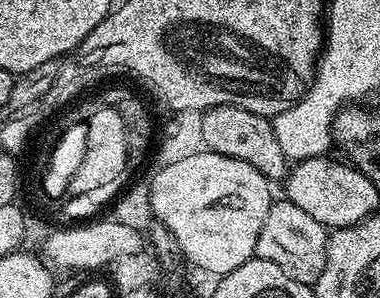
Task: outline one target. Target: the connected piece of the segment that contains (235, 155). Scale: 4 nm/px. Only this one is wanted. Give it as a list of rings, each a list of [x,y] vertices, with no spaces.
[[[214,105],[203,110],[201,139],[205,150],[226,155],[230,159],[242,159],[242,163],[250,163],[272,183],[276,183],[279,177],[281,180],[290,168],[290,162],[274,135],[271,120],[262,115],[254,115],[242,107]]]

